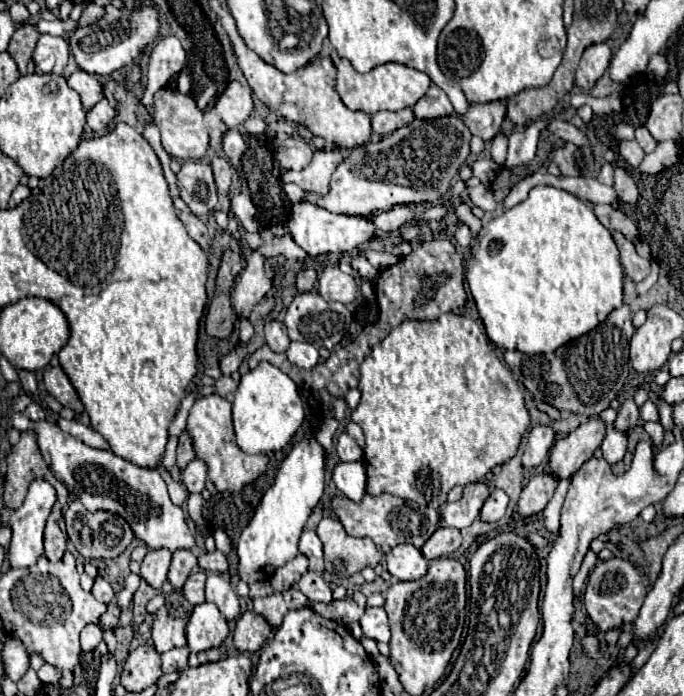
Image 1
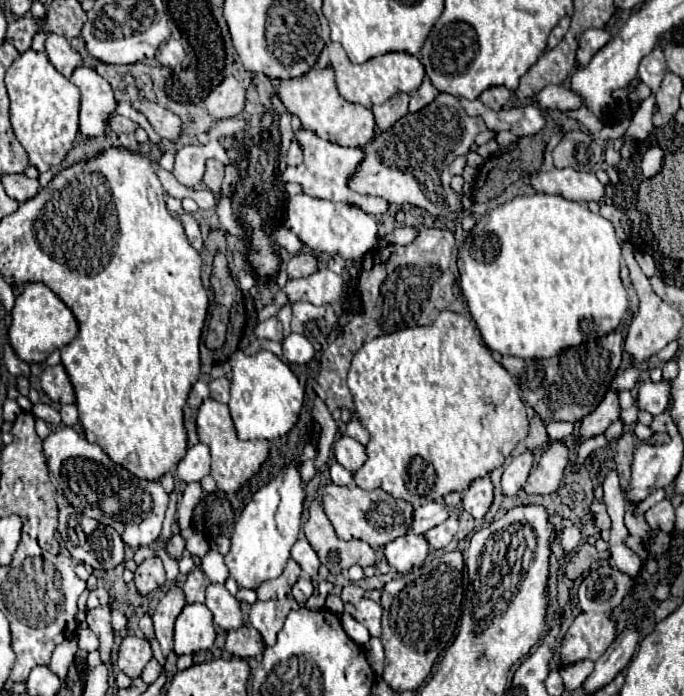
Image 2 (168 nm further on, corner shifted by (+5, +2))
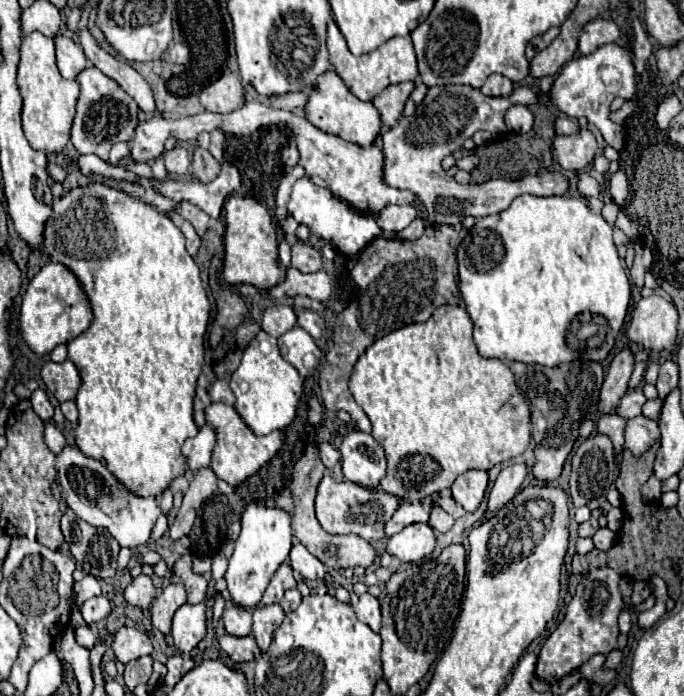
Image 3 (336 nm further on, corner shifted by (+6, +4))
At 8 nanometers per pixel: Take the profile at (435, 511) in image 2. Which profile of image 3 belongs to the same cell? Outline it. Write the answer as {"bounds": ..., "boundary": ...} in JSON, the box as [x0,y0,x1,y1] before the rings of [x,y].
{"bounds":[385,502,429,536],"boundary":[[[401,502],[397,512],[393,514],[393,518],[389,520],[389,524],[385,524],[385,536],[393,536],[397,532],[401,532],[405,526],[415,524],[415,522],[427,522],[429,520],[429,512],[421,506],[421,504],[409,504],[409,502]]]}

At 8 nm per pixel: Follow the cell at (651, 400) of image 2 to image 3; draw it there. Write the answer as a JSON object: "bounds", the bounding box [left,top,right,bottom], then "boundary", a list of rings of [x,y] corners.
{"bounds":[615,388,647,420],"boundary":[[[641,388],[629,390],[629,392],[619,400],[619,404],[617,404],[617,408],[615,408],[615,414],[621,416],[621,418],[625,418],[625,420],[635,418],[635,416],[641,414],[641,406],[645,404],[645,400],[647,400],[647,398],[643,396]]]}

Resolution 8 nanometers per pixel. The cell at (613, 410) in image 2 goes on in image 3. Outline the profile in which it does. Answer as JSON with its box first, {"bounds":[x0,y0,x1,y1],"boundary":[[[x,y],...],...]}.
{"bounds":[599,346,635,414],"boundary":[[[625,346],[621,352],[615,354],[615,358],[605,374],[605,382],[601,386],[601,400],[599,400],[601,414],[611,414],[615,410],[621,396],[629,388],[629,378],[633,374],[633,366],[635,366],[635,358],[633,358],[633,352],[629,346]]]}

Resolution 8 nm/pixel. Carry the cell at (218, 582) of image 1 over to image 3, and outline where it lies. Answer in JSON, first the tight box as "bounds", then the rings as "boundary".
{"bounds":[223,606,251,636],"boundary":[[[231,606],[223,612],[223,624],[231,636],[249,636],[251,634],[251,612],[241,606]]]}

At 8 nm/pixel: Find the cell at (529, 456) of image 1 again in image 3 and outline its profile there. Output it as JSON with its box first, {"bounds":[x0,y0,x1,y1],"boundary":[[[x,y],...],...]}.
{"bounds":[487,464,527,512],"boundary":[[[513,464],[513,466],[503,468],[501,474],[497,476],[497,480],[495,480],[495,486],[493,486],[491,494],[489,494],[487,510],[495,512],[501,506],[505,506],[507,502],[511,502],[515,498],[515,494],[519,492],[519,488],[525,480],[525,474],[527,474],[525,464]]]}

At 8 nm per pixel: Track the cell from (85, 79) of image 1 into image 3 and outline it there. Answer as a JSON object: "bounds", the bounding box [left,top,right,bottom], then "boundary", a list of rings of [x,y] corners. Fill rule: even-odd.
{"bounds":[71,68,139,160],"boundary":[[[85,68],[77,82],[81,84],[81,94],[77,100],[77,116],[73,120],[71,128],[71,142],[81,154],[97,154],[99,158],[107,160],[109,150],[117,142],[129,142],[135,134],[135,128],[139,124],[139,106],[135,100],[109,76],[105,76],[97,68]],[[131,108],[135,108],[135,120],[131,118]]]}

